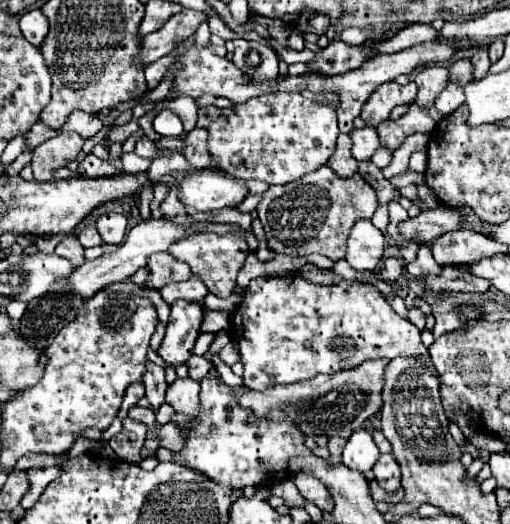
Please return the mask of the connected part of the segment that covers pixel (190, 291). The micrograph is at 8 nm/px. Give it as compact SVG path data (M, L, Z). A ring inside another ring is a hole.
M192 274L186 282L176 282L176 284L168 284L164 288L160 288L160 294L168 304L172 304L178 298L184 298L190 302L202 302L204 296L208 294L208 288L202 282L202 278Z

